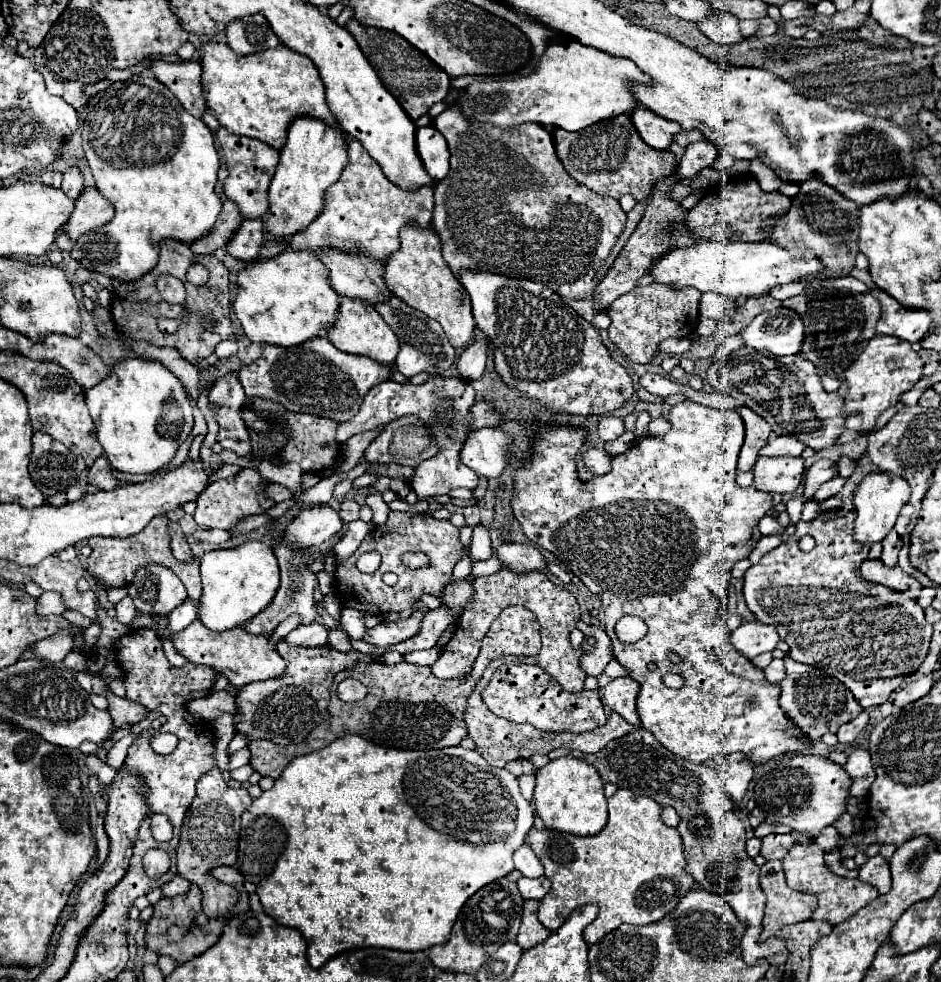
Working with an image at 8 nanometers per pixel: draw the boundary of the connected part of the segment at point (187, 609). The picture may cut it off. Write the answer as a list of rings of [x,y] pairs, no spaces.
[[[190,599],[186,601],[186,603],[182,603],[180,607],[176,607],[174,611],[170,611],[168,615],[166,615],[166,619],[168,619],[168,629],[170,631],[182,631],[184,627],[188,627],[194,619],[198,617],[198,607],[196,607],[196,603],[192,603]]]

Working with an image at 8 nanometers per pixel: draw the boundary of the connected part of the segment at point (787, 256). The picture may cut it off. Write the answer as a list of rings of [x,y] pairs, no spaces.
[[[700,241],[690,247],[670,249],[658,261],[652,263],[648,275],[654,283],[662,283],[674,289],[694,287],[700,293],[716,291],[724,297],[766,297],[768,289],[792,281],[806,279],[810,275],[818,275],[822,271],[822,263],[812,255],[806,253],[798,259],[792,253],[772,241],[764,243],[736,243],[736,241]]]

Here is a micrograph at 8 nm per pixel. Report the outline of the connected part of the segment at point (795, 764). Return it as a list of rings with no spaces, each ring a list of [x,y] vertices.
[[[796,755],[778,763],[772,771],[756,781],[754,799],[764,811],[766,819],[808,835],[830,827],[844,813],[850,783],[852,781],[848,779],[848,773],[830,759],[820,755]]]

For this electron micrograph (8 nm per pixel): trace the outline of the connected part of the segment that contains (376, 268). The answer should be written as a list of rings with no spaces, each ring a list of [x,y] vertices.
[[[322,249],[316,257],[330,269],[330,283],[342,297],[360,299],[368,305],[386,303],[390,289],[384,283],[384,265],[358,253]]]

